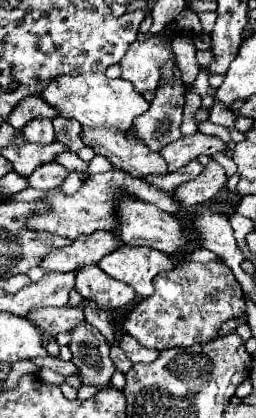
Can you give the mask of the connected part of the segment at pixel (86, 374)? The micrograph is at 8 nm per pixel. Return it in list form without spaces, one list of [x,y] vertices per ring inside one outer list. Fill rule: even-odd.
[[[87,322],[75,326],[69,334],[69,350],[73,354],[71,362],[79,368],[79,380],[93,386],[109,384],[115,366],[109,358],[109,344],[105,338],[101,338],[101,334],[97,334],[97,330]]]

